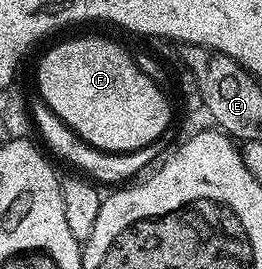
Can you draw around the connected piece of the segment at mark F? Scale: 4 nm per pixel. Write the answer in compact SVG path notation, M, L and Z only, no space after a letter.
M69 38L66 42L61 42L58 46L53 46L41 58L41 63L37 66L37 91L36 93L51 108L51 112L55 112L55 116L59 116L59 120L63 120L81 139L87 144L91 144L100 150L109 150L113 154L119 152L127 152L128 150L138 150L144 146L149 146L152 142L158 141L162 136L161 133L169 126L169 121L173 118L173 110L169 107L169 98L165 95L166 91L162 87L155 84L155 80L151 80L151 76L147 76L139 68L136 57L131 53L128 54L123 47L117 42L112 42L109 38Z

